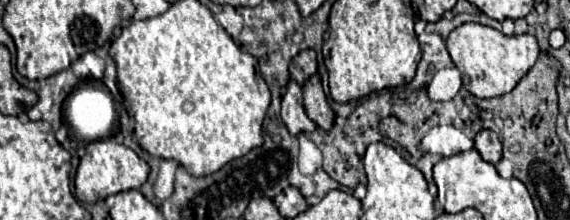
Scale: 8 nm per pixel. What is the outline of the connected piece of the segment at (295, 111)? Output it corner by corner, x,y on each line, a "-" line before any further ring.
289,80
287,90
281,98
281,120
285,122
287,130
297,136
301,132
313,132
317,126
303,110
303,96
301,86
295,80

